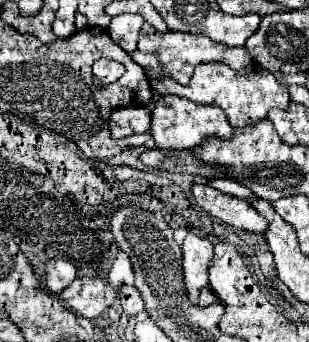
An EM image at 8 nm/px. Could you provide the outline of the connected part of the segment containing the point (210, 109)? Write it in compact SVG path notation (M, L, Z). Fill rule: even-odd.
M163 96L161 102L157 102L153 114L151 114L151 136L155 140L157 148L163 150L189 150L195 146L201 146L201 140L207 136L217 138L229 138L233 128L227 122L227 116L217 106L205 106L191 102L181 96Z

